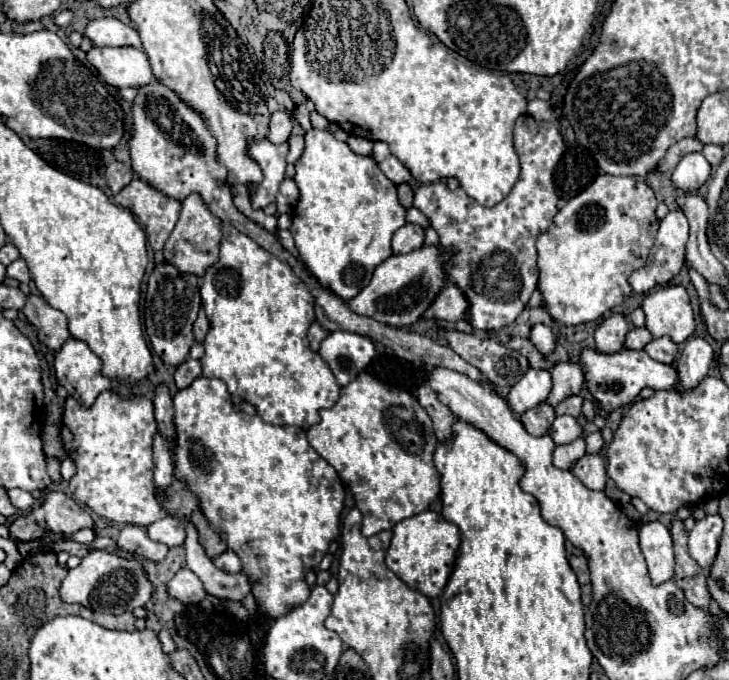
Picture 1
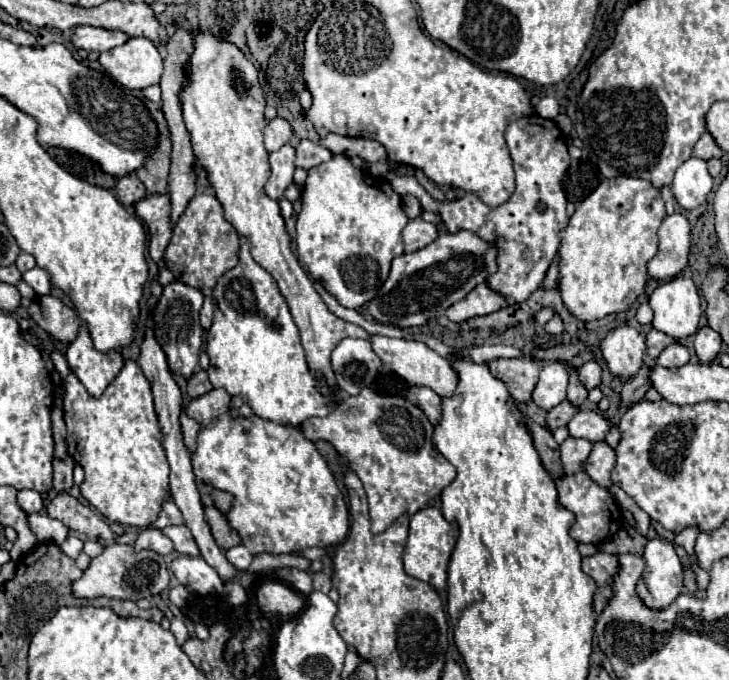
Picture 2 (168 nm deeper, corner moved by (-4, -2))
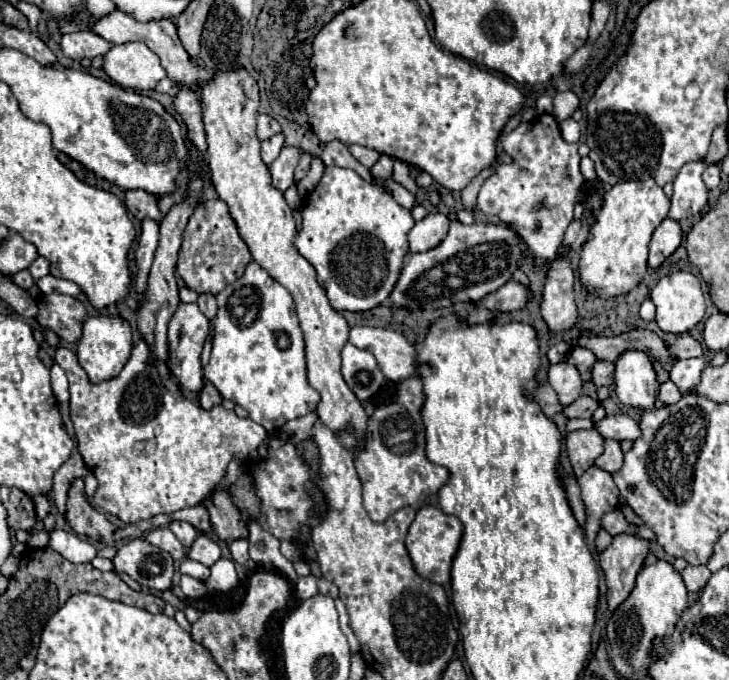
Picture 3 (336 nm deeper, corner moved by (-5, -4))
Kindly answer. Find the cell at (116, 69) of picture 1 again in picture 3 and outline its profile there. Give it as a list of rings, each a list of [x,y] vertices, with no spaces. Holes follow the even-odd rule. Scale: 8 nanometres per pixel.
[[[123,43],[113,45],[103,57],[105,73],[121,87],[135,91],[155,89],[155,85],[167,77],[159,63],[159,57],[143,43]]]

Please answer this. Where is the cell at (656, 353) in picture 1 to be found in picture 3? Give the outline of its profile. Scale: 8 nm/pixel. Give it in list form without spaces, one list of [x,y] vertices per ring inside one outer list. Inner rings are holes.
[[[701,357],[677,359],[671,367],[669,377],[679,387],[681,393],[689,393],[699,383],[699,377],[701,377],[703,369],[705,369],[705,361]]]

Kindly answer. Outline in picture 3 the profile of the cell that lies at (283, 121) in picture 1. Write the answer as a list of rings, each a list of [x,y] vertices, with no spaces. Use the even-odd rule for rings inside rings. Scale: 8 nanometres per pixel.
[[[277,133],[271,139],[265,139],[261,143],[261,157],[263,157],[263,161],[267,165],[271,165],[277,159],[277,155],[279,155],[279,151],[281,151],[283,145],[285,145],[285,135],[283,133]]]

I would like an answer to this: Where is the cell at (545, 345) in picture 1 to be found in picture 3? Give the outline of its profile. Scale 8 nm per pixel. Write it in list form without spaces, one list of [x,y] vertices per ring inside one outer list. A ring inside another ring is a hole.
[[[561,253],[547,271],[541,315],[553,333],[565,333],[577,323],[577,307],[573,301],[573,269]]]

